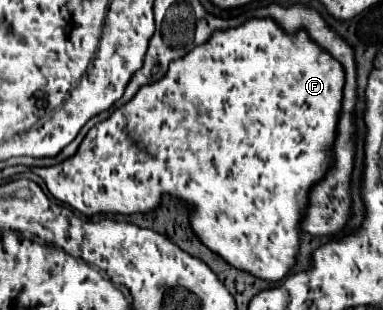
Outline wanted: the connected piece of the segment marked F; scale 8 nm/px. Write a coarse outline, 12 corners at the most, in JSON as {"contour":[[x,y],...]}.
{"contour":[[250,19],[174,61],[76,155],[82,215],[194,205],[260,279],[298,253],[344,71]]}

